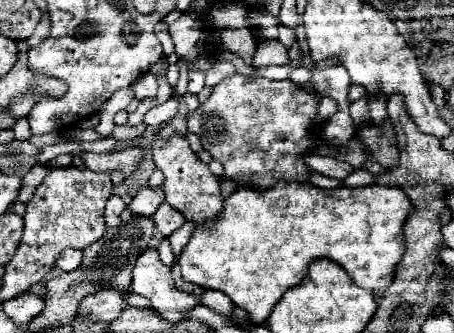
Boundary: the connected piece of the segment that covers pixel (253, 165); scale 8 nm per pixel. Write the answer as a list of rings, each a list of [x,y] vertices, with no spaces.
[[[236,72],[212,88],[210,98],[188,118],[188,132],[198,134],[202,146],[212,154],[212,158],[222,162],[224,178],[232,178],[240,186],[270,188],[278,180],[308,182],[310,168],[304,164],[302,154],[312,150],[312,146],[318,142],[318,132],[310,128],[318,110],[318,100],[320,96],[308,94],[290,80],[274,82],[268,78],[252,78]]]

